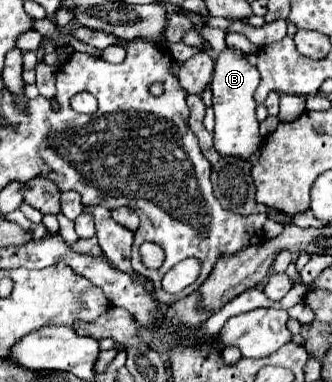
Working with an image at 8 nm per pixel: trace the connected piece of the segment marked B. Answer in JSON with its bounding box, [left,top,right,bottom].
[210,47,262,159]

